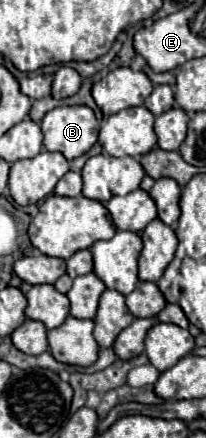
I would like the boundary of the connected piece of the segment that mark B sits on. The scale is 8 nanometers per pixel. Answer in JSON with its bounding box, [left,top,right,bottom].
[41,106,99,162]

